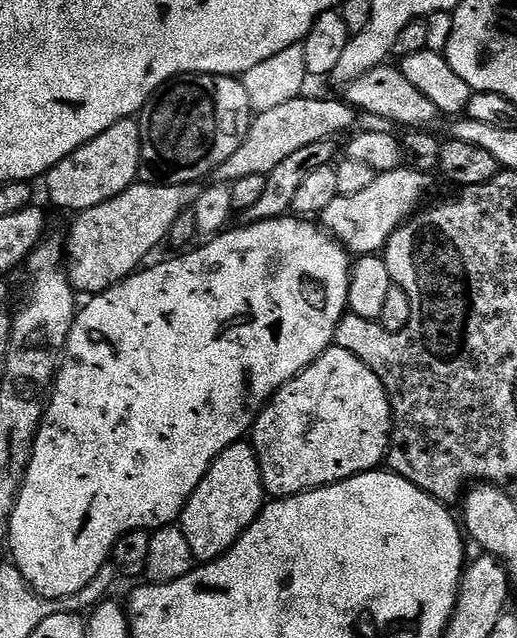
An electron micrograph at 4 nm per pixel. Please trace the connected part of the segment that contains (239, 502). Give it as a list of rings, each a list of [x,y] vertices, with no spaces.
[[[237,442],[222,450],[208,468],[208,473],[200,479],[194,494],[184,504],[178,528],[184,533],[188,549],[197,561],[217,560],[259,518],[265,503],[264,479],[256,449],[251,443]]]

